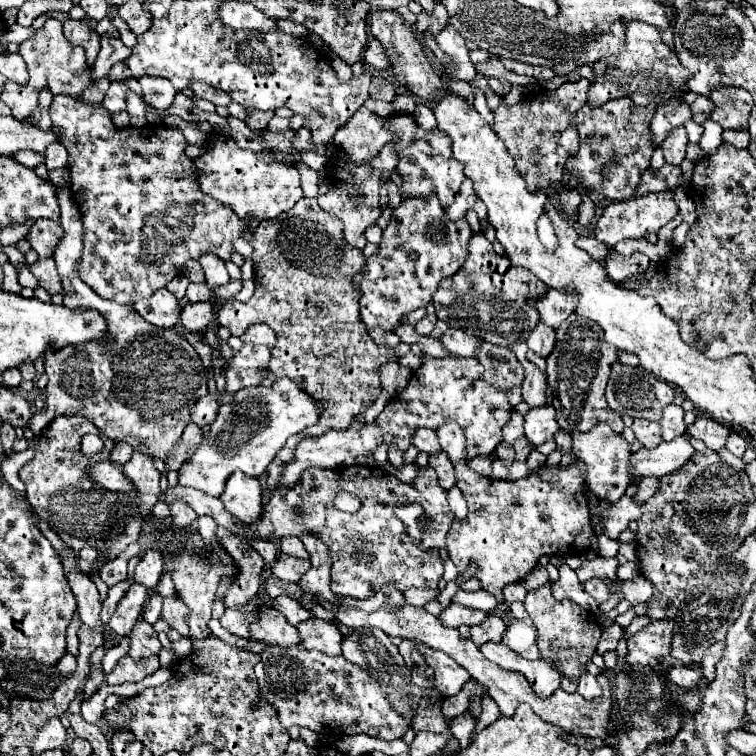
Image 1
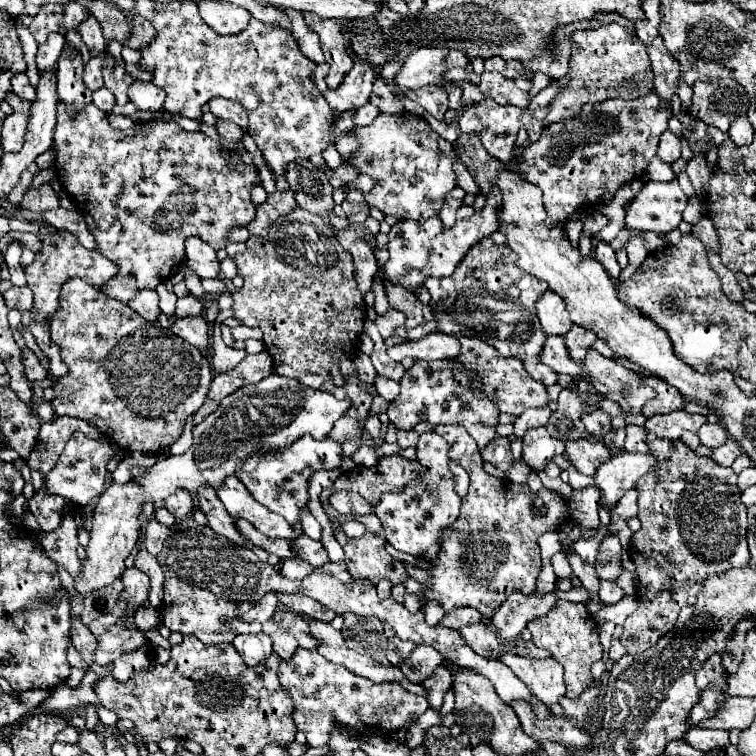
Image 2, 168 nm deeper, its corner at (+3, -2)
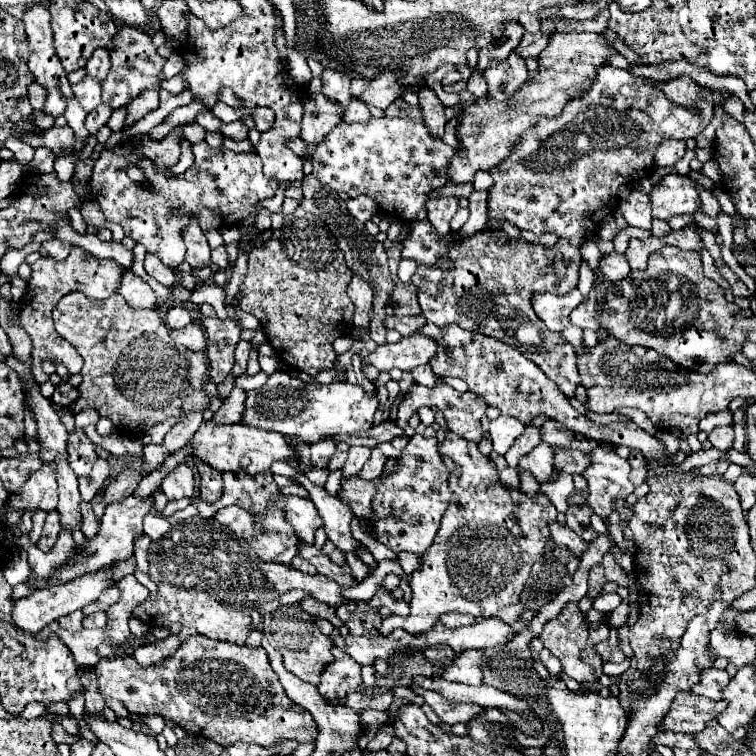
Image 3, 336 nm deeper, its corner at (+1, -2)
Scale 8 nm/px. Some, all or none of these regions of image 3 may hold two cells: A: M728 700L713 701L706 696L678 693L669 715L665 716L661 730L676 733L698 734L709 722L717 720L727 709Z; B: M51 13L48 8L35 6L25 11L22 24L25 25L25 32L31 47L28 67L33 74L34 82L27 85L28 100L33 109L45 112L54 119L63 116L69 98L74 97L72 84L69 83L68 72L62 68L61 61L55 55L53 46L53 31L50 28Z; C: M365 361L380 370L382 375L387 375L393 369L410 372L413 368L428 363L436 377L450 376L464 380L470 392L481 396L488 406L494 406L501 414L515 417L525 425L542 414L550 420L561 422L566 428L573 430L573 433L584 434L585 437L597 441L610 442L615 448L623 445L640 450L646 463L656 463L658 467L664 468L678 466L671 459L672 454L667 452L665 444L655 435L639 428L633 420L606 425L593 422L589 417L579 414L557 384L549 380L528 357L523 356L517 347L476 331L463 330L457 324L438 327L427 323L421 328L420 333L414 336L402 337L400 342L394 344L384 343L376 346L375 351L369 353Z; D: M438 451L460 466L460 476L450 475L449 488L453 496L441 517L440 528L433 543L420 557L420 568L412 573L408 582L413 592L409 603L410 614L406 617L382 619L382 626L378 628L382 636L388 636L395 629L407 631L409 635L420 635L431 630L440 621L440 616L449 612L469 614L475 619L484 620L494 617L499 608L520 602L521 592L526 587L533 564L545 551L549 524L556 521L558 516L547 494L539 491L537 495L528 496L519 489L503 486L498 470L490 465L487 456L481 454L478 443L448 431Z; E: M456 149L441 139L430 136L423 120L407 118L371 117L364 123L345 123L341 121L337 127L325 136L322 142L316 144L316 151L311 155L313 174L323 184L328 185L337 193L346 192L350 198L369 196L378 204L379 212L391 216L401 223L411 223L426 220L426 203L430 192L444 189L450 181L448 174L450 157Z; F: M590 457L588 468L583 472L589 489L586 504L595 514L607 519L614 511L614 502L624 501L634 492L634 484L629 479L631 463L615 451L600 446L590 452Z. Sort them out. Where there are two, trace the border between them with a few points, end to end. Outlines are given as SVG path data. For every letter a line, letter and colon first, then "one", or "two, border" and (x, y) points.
A: one
B: two, border (34, 82), (45, 90), (42, 111)
C: two, border (420, 333), (429, 335), (437, 344), (436, 352), (428, 363)
D: one
E: one
F: one

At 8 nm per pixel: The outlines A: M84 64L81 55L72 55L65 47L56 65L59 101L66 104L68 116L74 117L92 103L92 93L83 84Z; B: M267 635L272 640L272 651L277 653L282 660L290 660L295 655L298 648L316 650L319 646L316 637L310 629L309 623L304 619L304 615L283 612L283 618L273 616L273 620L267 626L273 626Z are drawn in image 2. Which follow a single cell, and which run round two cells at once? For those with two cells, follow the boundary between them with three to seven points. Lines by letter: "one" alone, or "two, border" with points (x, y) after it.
A: one
B: one

